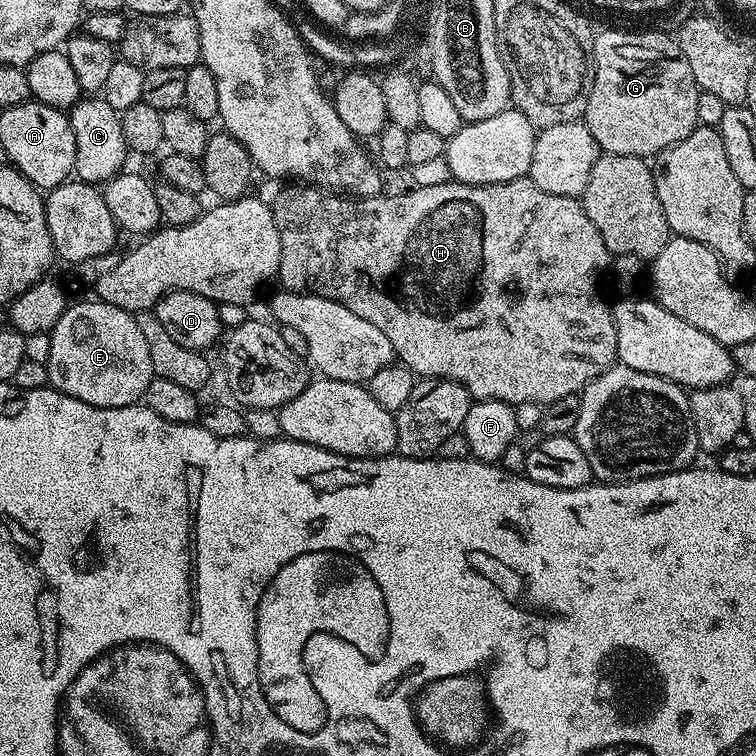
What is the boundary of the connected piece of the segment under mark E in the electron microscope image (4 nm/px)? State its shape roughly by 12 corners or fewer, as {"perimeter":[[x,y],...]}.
{"perimeter":[[71,303],[49,385],[87,405],[139,403],[155,379],[136,316]]}

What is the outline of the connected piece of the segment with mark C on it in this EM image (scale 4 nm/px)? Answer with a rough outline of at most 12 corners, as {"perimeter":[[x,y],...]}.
{"perimeter":[[99,95],[67,113],[75,179],[103,186],[130,159],[120,113]]}

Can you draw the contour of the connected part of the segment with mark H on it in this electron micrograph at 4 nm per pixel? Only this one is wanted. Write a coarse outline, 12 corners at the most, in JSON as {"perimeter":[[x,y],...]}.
{"perimeter":[[527,178],[284,186],[278,280],[420,378],[543,406],[617,363],[610,253]]}

